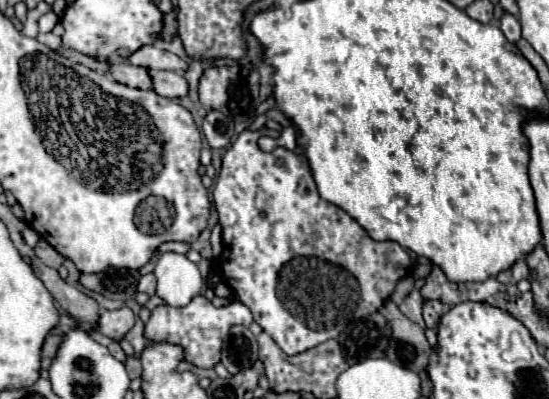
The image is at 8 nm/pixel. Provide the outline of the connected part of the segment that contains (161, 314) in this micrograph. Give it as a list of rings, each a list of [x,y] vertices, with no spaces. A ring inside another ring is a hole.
[[[194,297],[186,307],[170,307],[160,305],[152,311],[150,321],[146,323],[144,335],[146,339],[168,341],[184,347],[184,357],[198,367],[214,367],[220,361],[220,349],[232,325],[250,325],[252,313],[240,301],[232,301],[224,307],[214,307],[206,297]]]

